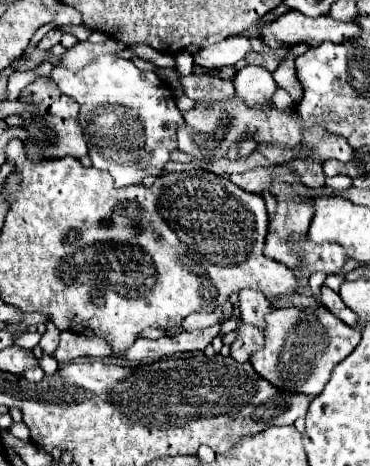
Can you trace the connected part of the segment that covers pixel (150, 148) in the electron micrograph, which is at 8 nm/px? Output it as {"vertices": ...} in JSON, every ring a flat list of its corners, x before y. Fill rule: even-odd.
{"vertices":[[115,54,99,56,85,68,73,72,67,68,53,68,51,78,57,82,59,90,65,96,71,96,79,104,79,126,83,128,85,142,91,150,95,150,95,156,91,154,93,166,99,170,105,170,113,176,117,186,129,186,141,182,145,176,153,174,159,176,163,170,163,164,169,160,169,154,177,148,177,126,183,122,181,112,175,106,175,96,171,88,159,80,155,72,139,70,131,60,117,58]]}

